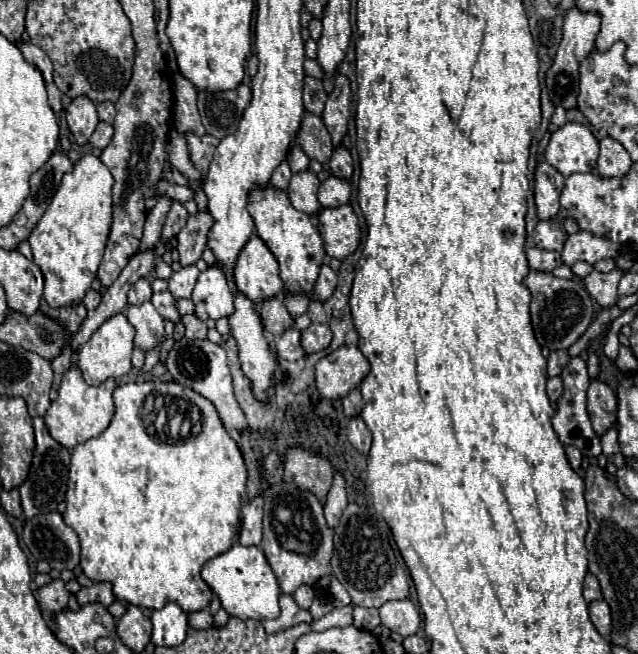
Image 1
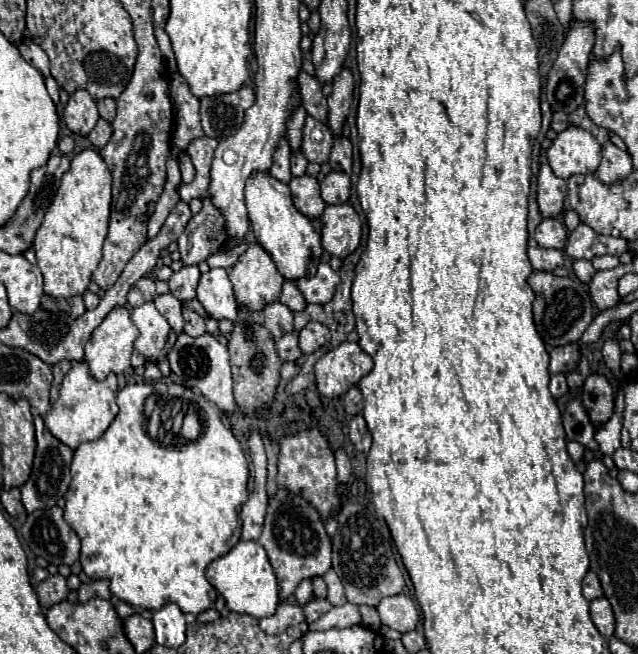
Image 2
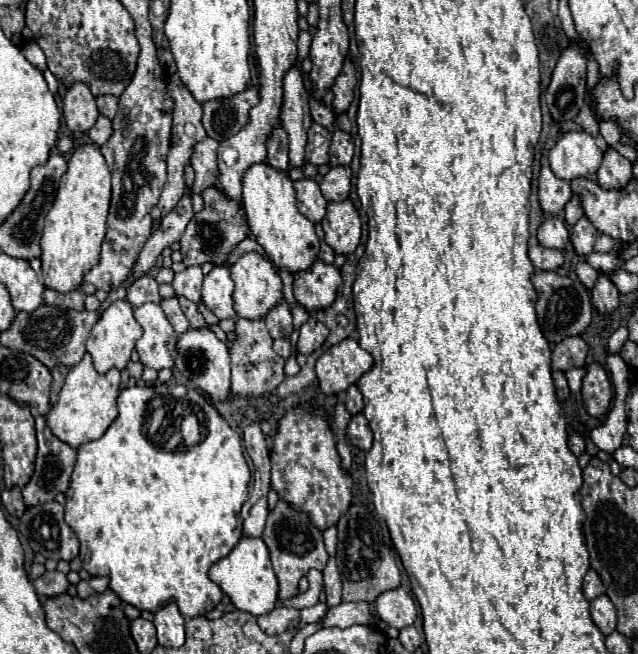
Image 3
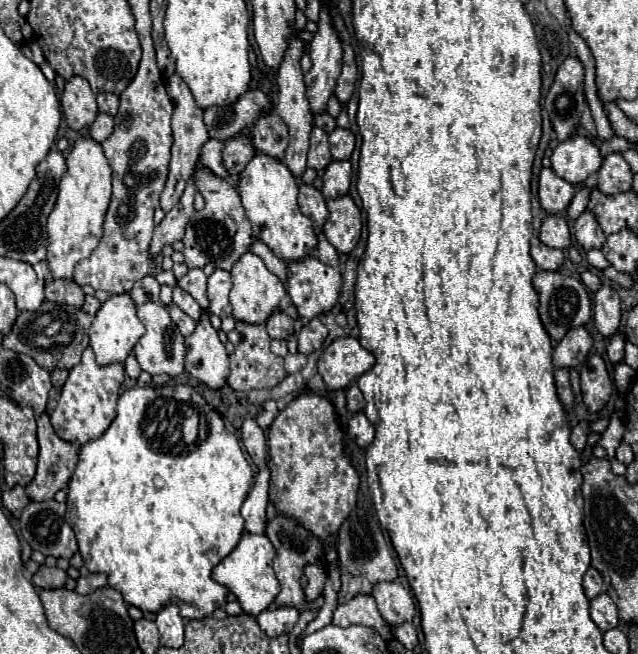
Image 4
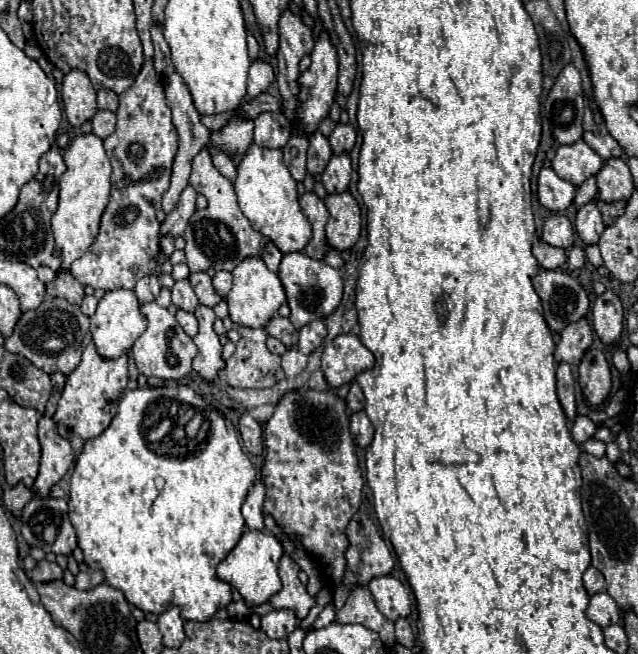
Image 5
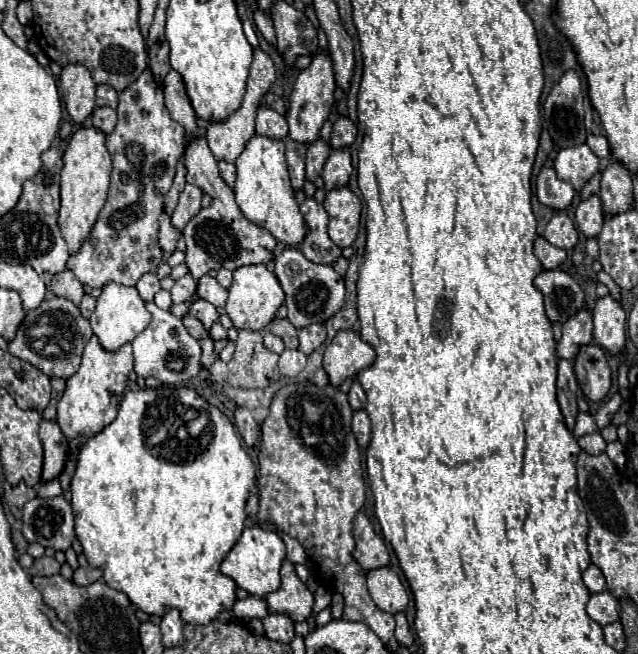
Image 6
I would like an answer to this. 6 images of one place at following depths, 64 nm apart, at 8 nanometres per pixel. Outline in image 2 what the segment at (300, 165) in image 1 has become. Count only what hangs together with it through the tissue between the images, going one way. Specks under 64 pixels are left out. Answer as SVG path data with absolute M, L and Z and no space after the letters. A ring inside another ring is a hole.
M296 151L291 154L291 174L293 177L300 177L306 173L308 165L307 159L301 151Z

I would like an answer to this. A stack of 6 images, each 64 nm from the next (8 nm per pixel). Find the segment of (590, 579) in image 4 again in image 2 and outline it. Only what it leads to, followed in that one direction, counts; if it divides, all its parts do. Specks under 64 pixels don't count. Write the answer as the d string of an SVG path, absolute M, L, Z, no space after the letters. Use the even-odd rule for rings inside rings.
M592 570L584 576L582 592L584 592L584 598L586 598L586 600L596 600L596 598L600 598L600 596L602 596L600 580L598 580L598 576L596 576Z

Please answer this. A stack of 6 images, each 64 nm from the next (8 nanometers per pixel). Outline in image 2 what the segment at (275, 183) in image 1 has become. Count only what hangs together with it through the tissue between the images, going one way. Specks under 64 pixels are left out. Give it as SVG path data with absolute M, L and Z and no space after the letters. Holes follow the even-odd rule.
M286 138L280 140L280 144L278 144L278 150L274 154L274 164L270 168L270 176L284 184L288 184L292 178L292 174L290 174L290 144Z

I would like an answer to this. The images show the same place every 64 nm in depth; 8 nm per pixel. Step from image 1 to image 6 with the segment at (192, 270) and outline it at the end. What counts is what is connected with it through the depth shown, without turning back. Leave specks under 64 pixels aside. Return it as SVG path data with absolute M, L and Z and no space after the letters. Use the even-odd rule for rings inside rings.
M202 276L198 280L198 290L196 292L198 292L198 298L208 300L216 308L218 306L224 306L226 304L226 298L228 298L228 292L212 276Z

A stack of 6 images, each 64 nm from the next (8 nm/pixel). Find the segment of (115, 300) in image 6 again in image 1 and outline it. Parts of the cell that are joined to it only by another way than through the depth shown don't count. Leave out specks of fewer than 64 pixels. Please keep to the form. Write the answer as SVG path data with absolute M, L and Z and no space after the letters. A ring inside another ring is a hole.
M116 314L108 318L94 334L92 338L78 348L78 368L82 372L82 378L92 384L100 386L108 378L122 378L124 374L130 372L132 364L132 340L134 340L134 328L126 320L124 314Z

